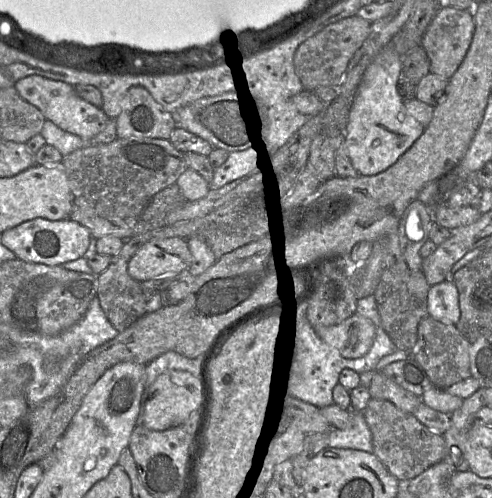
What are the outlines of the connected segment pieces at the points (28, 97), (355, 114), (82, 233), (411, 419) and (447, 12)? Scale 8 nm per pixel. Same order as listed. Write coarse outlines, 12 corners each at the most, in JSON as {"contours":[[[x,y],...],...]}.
{"contours":[[[39,75],[14,85],[46,120],[83,139],[108,117],[74,86]],[[388,44],[363,73],[344,133],[359,175],[386,171],[424,132]],[[34,218],[1,234],[18,259],[62,266],[91,238],[70,219]],[[390,401],[363,416],[373,453],[398,480],[443,460],[442,434]],[[443,4],[421,42],[430,72],[450,79],[473,34],[473,11]]]}

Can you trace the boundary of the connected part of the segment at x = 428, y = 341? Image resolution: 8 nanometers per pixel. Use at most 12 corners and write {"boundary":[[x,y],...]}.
{"boundary":[[429,315],[412,355],[440,389],[471,377],[471,343]]}

